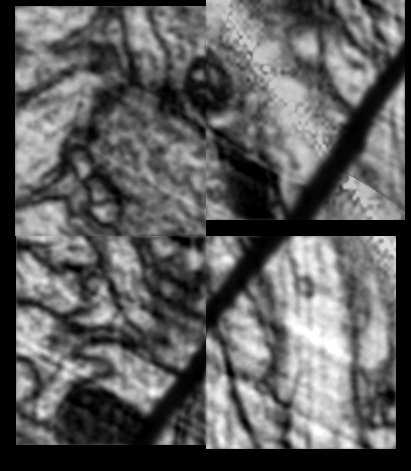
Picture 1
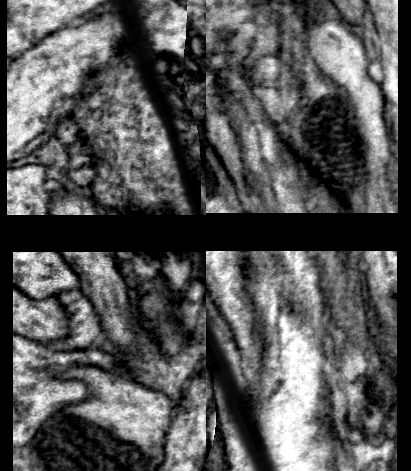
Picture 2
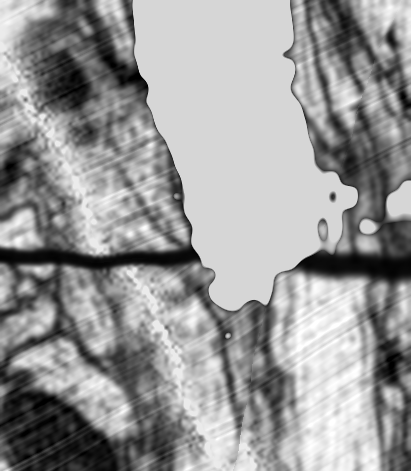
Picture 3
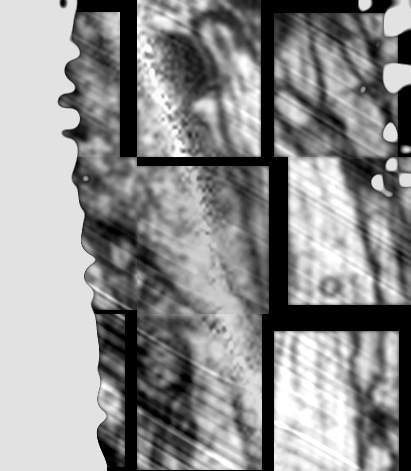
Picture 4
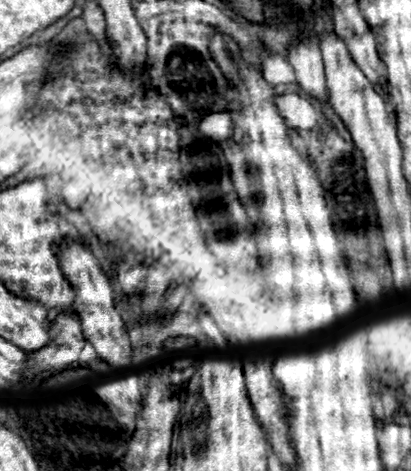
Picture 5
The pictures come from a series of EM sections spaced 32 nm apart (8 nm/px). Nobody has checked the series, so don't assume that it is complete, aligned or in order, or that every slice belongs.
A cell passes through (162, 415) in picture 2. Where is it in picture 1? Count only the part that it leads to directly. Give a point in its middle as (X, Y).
(125, 433)

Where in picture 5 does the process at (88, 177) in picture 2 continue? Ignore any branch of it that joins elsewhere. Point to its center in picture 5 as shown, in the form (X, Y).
(76, 193)

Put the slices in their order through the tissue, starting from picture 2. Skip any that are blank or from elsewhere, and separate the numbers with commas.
2, 1, 5, 4, 3

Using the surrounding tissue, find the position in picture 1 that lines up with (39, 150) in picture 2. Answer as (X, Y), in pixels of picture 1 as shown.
(58, 186)

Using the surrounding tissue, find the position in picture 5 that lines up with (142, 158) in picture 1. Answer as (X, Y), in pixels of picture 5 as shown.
(88, 133)

